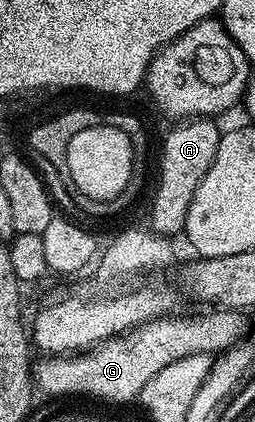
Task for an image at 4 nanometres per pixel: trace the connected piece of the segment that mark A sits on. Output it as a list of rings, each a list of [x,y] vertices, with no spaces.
[[[191,117],[179,121],[163,139],[163,156],[159,159],[159,184],[155,187],[155,196],[151,199],[150,230],[164,237],[175,237],[183,231],[189,213],[189,205],[193,201],[193,193],[197,193],[197,185],[203,175],[213,165],[213,157],[217,153],[221,127],[211,117]]]

